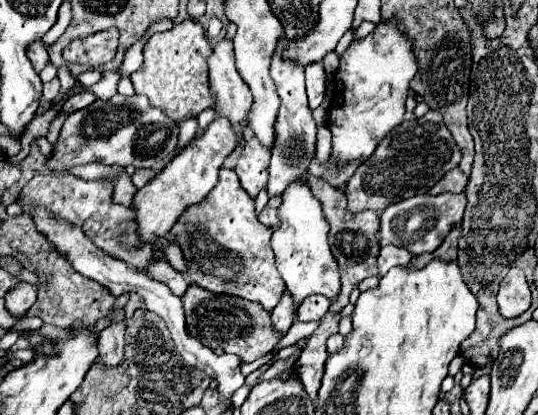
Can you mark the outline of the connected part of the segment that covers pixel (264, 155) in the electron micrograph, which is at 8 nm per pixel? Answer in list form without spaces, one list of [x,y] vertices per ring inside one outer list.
[[[253,136],[245,142],[241,156],[235,164],[235,174],[241,180],[243,190],[255,198],[261,188],[265,188],[265,166],[269,164],[269,148],[259,144],[259,140]]]

